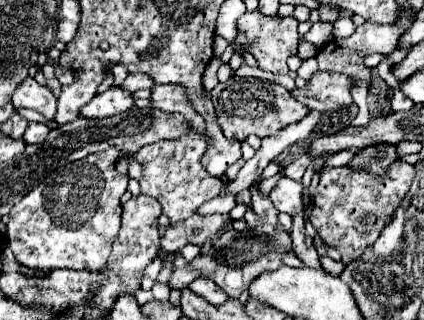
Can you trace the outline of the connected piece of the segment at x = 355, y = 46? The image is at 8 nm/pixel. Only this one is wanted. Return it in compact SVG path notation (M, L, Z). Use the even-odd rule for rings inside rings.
M365 22L363 26L359 26L359 28L355 30L353 36L349 36L349 38L335 38L333 42L325 44L325 46L317 52L317 56L315 56L321 70L343 72L343 74L347 74L347 76L353 76L353 78L361 84L361 88L355 88L355 92L353 92L353 100L355 100L355 104L359 106L359 112L357 112L355 120L351 120L351 124L357 126L357 128L363 128L363 126L367 126L367 122L369 122L369 110L367 110L367 82L369 82L369 78L371 78L371 70L363 66L363 58L365 58L367 54L373 54L373 52L379 52L379 54L389 54L389 52L393 52L393 50L397 48L397 40L399 40L401 34L403 34L403 28L401 28L397 22L395 22L395 24L387 24L387 26L375 24L375 22Z

